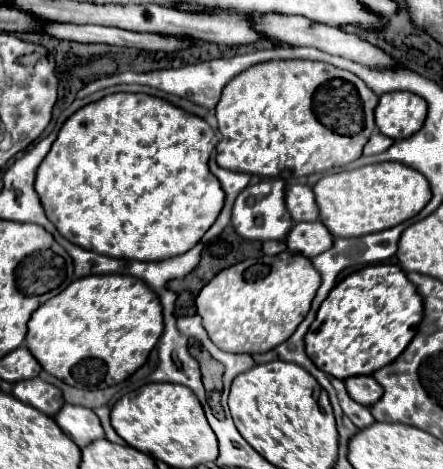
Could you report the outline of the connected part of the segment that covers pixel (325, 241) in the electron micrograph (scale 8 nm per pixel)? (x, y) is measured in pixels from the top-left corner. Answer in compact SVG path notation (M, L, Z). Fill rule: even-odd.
M320 221L296 223L286 237L286 245L292 253L300 253L312 259L328 251L334 245L334 237Z

